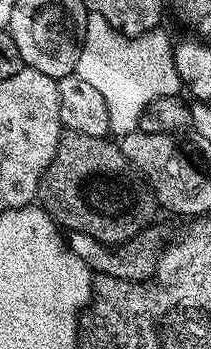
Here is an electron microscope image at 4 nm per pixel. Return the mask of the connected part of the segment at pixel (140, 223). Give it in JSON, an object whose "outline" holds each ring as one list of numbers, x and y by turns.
{"outline":[[75,131,63,134,48,169,42,175,38,199,51,219,67,232,79,231,88,237,96,237,96,241,101,243,121,245,147,230,145,227,153,221,154,210,159,210,160,204,155,199,150,184,130,164,128,157,124,157,121,146,117,142,110,142,114,141,88,137]]}

